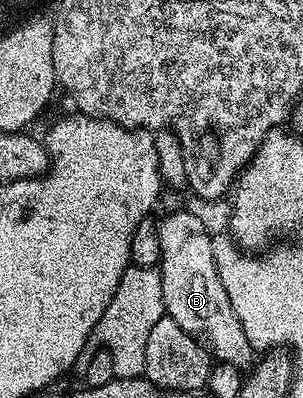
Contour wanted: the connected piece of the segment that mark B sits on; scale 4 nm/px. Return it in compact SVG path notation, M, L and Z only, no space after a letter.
M182 209L179 213L170 213L161 222L157 222L159 251L161 253L160 270L163 279L163 307L165 316L171 317L184 331L203 342L218 361L232 363L232 367L246 371L255 360L256 351L248 343L248 335L244 335L244 327L240 327L240 319L236 319L236 311L232 311L232 299L228 299L228 291L218 272L216 245L206 234L206 225L194 213Z

